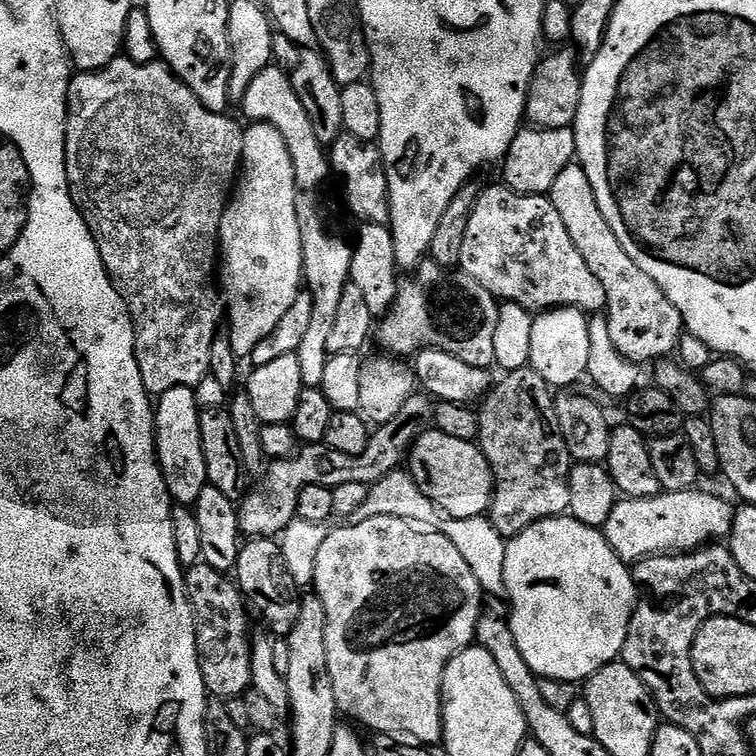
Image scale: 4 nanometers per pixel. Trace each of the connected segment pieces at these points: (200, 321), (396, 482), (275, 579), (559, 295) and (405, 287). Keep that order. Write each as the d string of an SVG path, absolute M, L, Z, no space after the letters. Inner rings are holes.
M117 58L117 59L115 59L115 60L111 60L111 61L110 61L110 63L109 63L109 64L107 64L107 65L106 65L106 67L105 67L105 68L100 68L100 69L99 69L99 70L98 70L98 71L97 71L97 72L80 72L80 73L79 73L79 74L76 74L76 75L73 75L73 77L72 77L72 85L70 85L70 86L69 86L69 87L68 87L68 121L67 121L67 122L66 122L66 150L65 150L65 151L64 151L64 157L65 157L65 158L66 158L66 178L67 178L67 179L68 179L68 192L69 192L69 193L70 193L70 195L72 195L72 200L73 200L73 202L75 202L75 204L76 204L76 207L77 207L77 208L79 208L79 210L80 210L80 212L81 212L81 213L82 213L82 215L83 215L83 216L84 216L84 220L85 220L85 222L87 222L87 224L88 224L88 229L90 229L90 230L91 230L91 231L92 231L92 237L93 237L93 238L94 238L94 239L96 239L96 245L97 245L97 246L98 246L98 250L99 250L99 251L100 251L100 253L101 253L101 254L102 254L102 262L103 262L103 263L104 263L104 269L105 269L105 270L106 270L106 271L108 271L108 277L109 277L109 278L110 278L110 279L111 279L111 280L112 280L112 285L114 285L114 286L115 286L115 288L116 288L116 289L117 289L117 290L118 290L118 294L119 294L119 295L120 295L120 297L121 297L121 299L123 299L123 300L124 300L124 306L125 306L125 308L127 308L127 310L128 310L128 316L129 316L129 318L130 318L130 319L132 319L132 326L133 326L133 329L134 329L134 331L135 331L135 334L136 334L136 361L137 361L137 362L138 362L138 370L139 370L139 371L140 371L140 373L141 373L141 374L142 374L142 382L143 382L143 383L144 383L144 388L145 388L145 389L146 389L146 390L147 390L147 391L148 391L148 395L149 395L149 397L152 397L152 398L159 398L159 397L160 397L160 395L162 395L162 393L164 393L164 392L165 392L165 391L166 391L166 390L174 390L174 389L175 389L175 388L177 388L177 387L178 387L178 386L186 386L186 387L187 387L187 388L196 388L196 387L197 387L197 386L200 386L200 383L202 383L202 382L203 382L203 380L205 380L205 381L207 381L207 380L208 380L208 379L209 379L209 375L208 375L208 367L209 367L209 366L210 366L210 346L211 346L211 345L212 345L212 343L213 343L213 342L214 342L214 338L215 338L215 337L216 337L216 335L218 335L218 328L216 328L216 300L217 300L217 304L218 304L218 296L217 296L217 293L216 293L216 296L215 296L215 294L214 294L214 293L212 293L212 280L213 280L213 284L214 284L214 277L215 277L215 276L216 276L216 275L217 275L217 272L218 272L218 245L219 245L219 243L220 243L220 223L221 223L221 222L222 222L222 214L223 214L223 213L224 213L224 211L226 211L226 209L227 209L227 208L228 208L228 201L229 201L229 199L230 199L230 197L231 197L231 195L232 195L232 193L233 193L233 191L234 191L234 185L235 185L235 183L236 183L236 181L237 181L237 179L238 179L238 173L239 173L239 171L240 171L240 159L241 159L241 158L242 158L242 150L243 150L243 149L244 149L244 128L243 128L243 127L242 127L242 124L241 124L241 121L240 121L240 120L239 120L239 119L237 119L237 120L238 120L238 121L236 121L236 120L231 120L231 118L230 118L230 117L231 117L231 115L228 115L228 114L221 114L221 113L219 113L219 112L211 112L211 111L210 111L210 110L206 110L206 106L202 106L202 102L198 102L198 98L197 98L197 97L196 97L196 95L195 95L195 94L194 94L194 93L193 93L193 92L191 92L191 90L189 90L189 89L188 89L188 87L187 87L187 86L186 86L186 85L184 85L184 83L183 83L183 82L181 82L181 81L180 81L180 80L179 80L179 78L177 78L177 77L176 77L176 76L175 76L175 75L174 75L174 74L173 74L173 72L172 72L172 70L171 70L171 68L169 68L169 67L168 67L168 65L167 65L167 64L165 64L165 63L163 63L163 62L157 62L157 63L155 63L155 64L139 64L139 63L138 63L138 62L134 62L134 61L133 61L133 60L129 60L129 59L127 59L127 58Z
M397 470L386 474L374 486L374 494L369 494L362 506L355 510L350 517L351 523L366 522L366 518L375 516L393 516L394 518L406 518L410 522L426 528L433 528L435 532L446 534L454 546L466 558L466 566L474 570L474 578L478 578L480 587L492 598L500 598L504 591L504 567L506 566L506 540L505 537L494 530L491 519L484 516L476 516L472 520L453 520L443 515L426 494L414 482L414 478L407 471ZM500 596L500 597L496 597Z
M252 538L244 549L236 552L234 579L244 594L245 601L265 620L267 631L276 638L287 638L298 622L298 610L302 599L296 593L296 580L284 561L284 552L272 538Z
M485 187L476 200L466 226L466 239L462 242L459 271L465 272L469 276L467 279L481 293L500 302L520 304L533 314L569 306L588 310L598 300L598 285L594 274L590 274L590 266L586 266L582 254L578 254L578 246L574 246L551 199L548 196L520 196L513 188L499 187Z
M431 262L421 264L411 274L405 276L408 277L405 280L403 277L396 284L392 305L384 313L378 324L380 344L385 348L381 349L393 357L412 358L422 348L437 348L454 358L458 358L462 363L469 364L471 368L491 369L496 363L494 358L496 312L492 308L493 301L467 283L464 283L465 285L455 284L454 281L448 280L449 273Z

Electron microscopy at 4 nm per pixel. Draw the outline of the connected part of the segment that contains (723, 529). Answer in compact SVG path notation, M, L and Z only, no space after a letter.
M661 491L659 496L651 496L650 498L617 499L602 529L606 542L614 550L614 554L618 554L620 560L635 562L645 560L648 556L683 554L705 547L709 542L723 541L732 530L733 505L728 505L720 496L711 496L708 492L700 491Z

